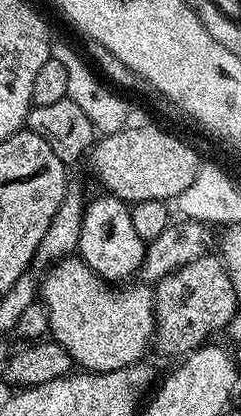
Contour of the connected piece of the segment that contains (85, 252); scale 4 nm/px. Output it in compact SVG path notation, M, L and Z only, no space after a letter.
M108 192L102 193L102 198L91 201L84 207L81 224L81 239L77 250L85 265L91 267L100 278L116 284L120 278L136 275L145 261L147 242L141 238L132 224L130 203L116 198Z

